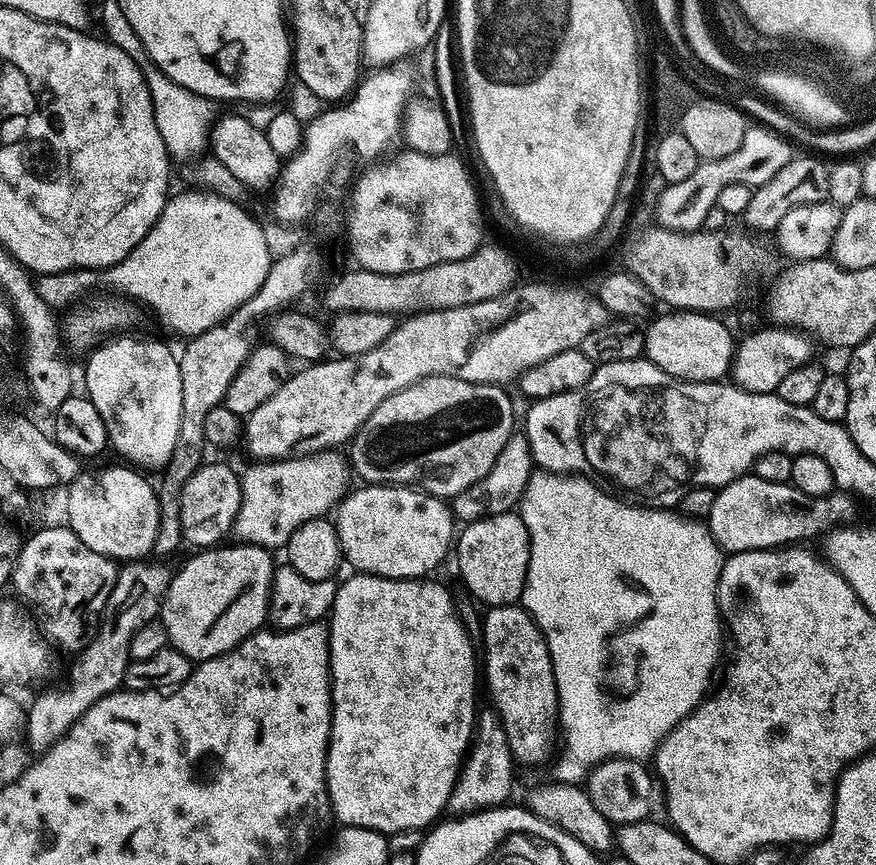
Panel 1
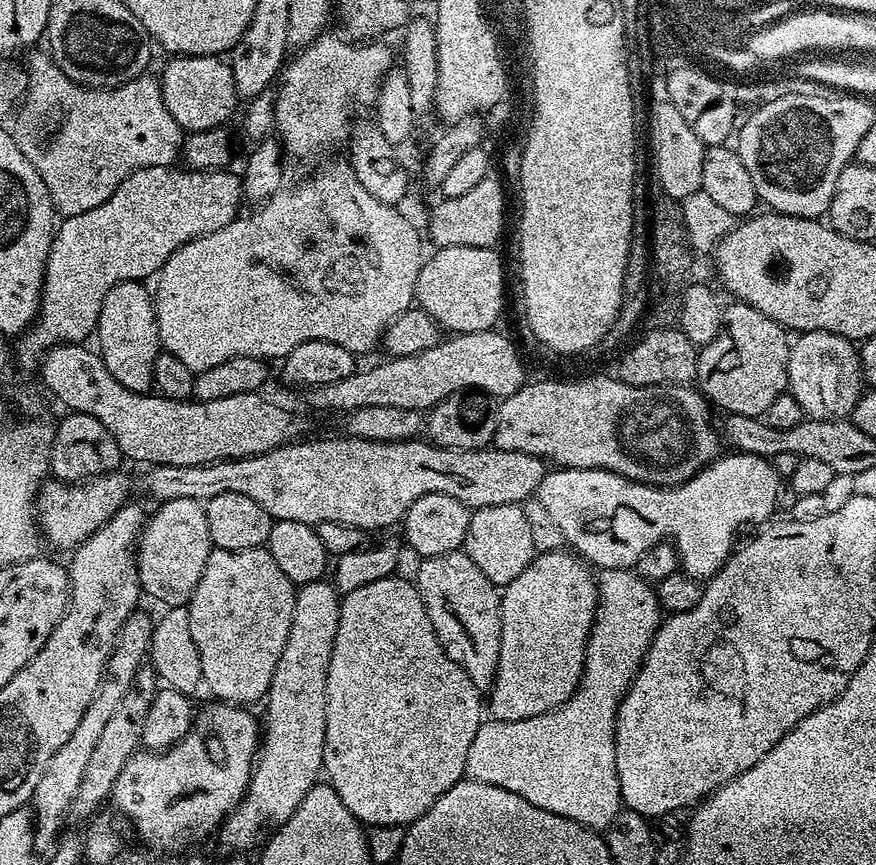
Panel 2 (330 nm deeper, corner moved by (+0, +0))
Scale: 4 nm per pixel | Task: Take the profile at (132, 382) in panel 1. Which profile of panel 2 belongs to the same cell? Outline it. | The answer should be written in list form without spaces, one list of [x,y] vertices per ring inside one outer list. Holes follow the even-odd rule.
[[[124,280],[122,283],[116,284],[114,290],[110,290],[110,294],[106,294],[106,298],[102,302],[102,310],[94,333],[94,340],[100,343],[98,353],[107,369],[127,390],[138,393],[147,393],[153,387],[152,366],[162,351],[154,296],[149,289],[147,292],[143,288],[144,286],[139,280]]]

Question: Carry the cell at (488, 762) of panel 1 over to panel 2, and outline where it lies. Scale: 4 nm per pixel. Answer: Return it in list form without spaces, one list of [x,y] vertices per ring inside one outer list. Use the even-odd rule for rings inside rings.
[[[463,550],[450,554],[426,556],[419,561],[414,583],[434,626],[434,634],[446,654],[481,690],[491,689],[496,680],[502,646],[500,617],[501,589],[470,562]]]

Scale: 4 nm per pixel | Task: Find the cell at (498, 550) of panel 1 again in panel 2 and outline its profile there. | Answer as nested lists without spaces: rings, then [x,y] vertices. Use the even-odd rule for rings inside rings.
[[[518,504],[486,506],[472,512],[470,526],[466,526],[463,551],[497,586],[506,586],[526,570],[526,566],[537,555],[536,536],[532,533],[533,521],[526,518],[523,507]]]

